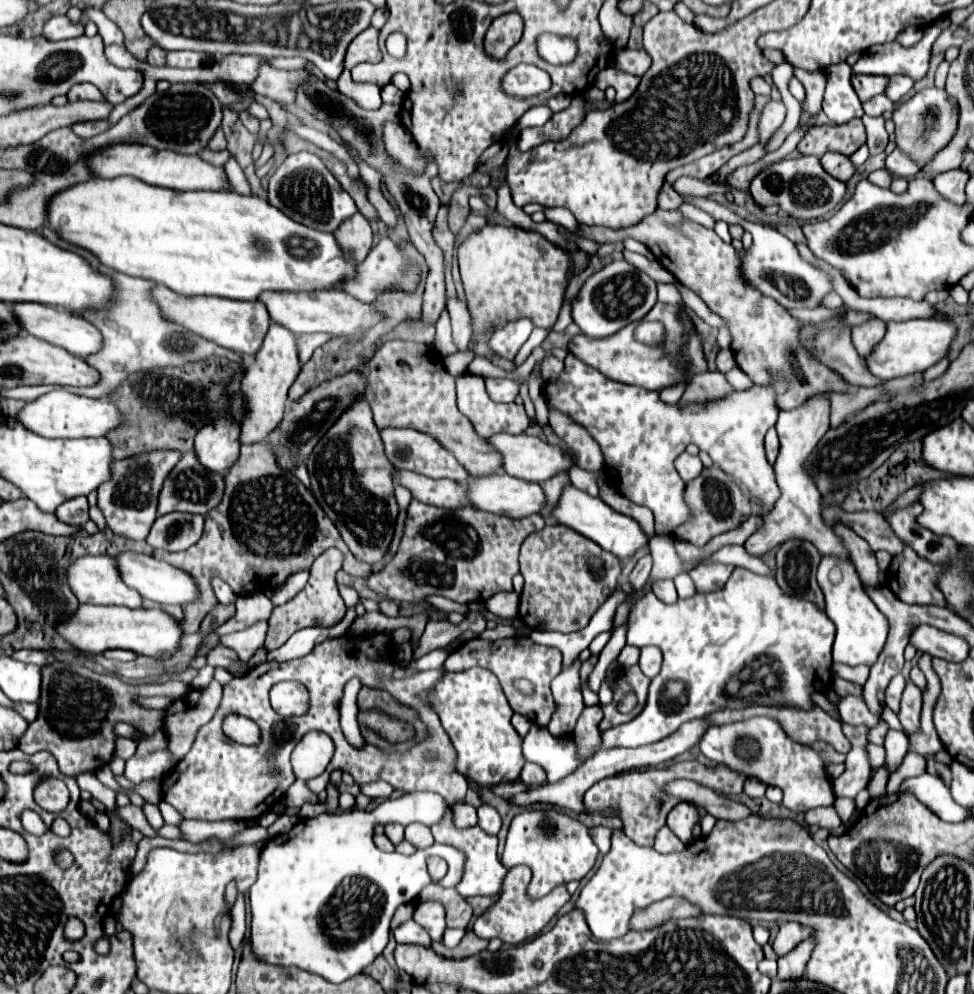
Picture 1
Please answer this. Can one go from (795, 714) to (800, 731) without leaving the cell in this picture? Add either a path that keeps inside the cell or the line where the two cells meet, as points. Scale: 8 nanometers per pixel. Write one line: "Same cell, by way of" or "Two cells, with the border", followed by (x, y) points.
Same cell, by way of (795, 723)

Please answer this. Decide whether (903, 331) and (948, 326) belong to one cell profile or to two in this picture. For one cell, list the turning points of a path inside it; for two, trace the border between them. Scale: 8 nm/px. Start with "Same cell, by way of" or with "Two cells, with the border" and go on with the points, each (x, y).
Same cell, by way of (925, 334)

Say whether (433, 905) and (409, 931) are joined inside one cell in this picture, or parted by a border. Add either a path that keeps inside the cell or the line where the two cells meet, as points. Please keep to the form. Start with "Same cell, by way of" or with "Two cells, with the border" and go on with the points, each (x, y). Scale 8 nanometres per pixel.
Two cells, with the border (413, 919), (418, 924), (420, 924), (422, 928), (425, 928), (425, 931), (430, 935), (430, 938), (433, 941)

